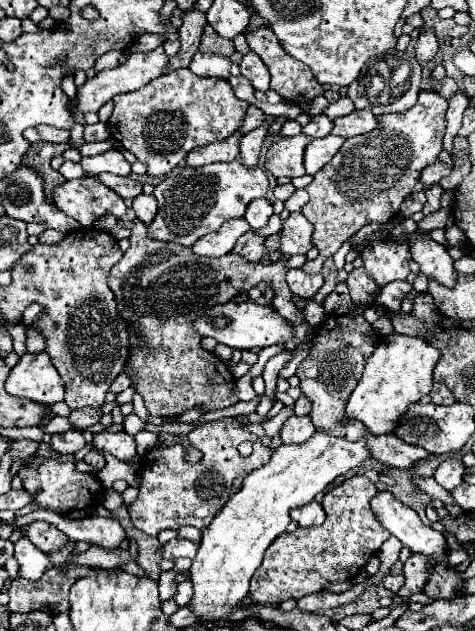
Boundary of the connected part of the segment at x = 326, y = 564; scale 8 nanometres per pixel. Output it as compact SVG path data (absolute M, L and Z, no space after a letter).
M354 476L340 486L324 494L322 506L326 510L326 520L322 526L298 528L292 534L282 534L266 550L264 562L254 574L250 584L250 600L256 604L278 606L288 598L302 598L324 590L334 582L344 582L354 578L374 556L382 542L388 540L390 532L378 522L370 508L370 500L378 494L378 488L366 476Z

